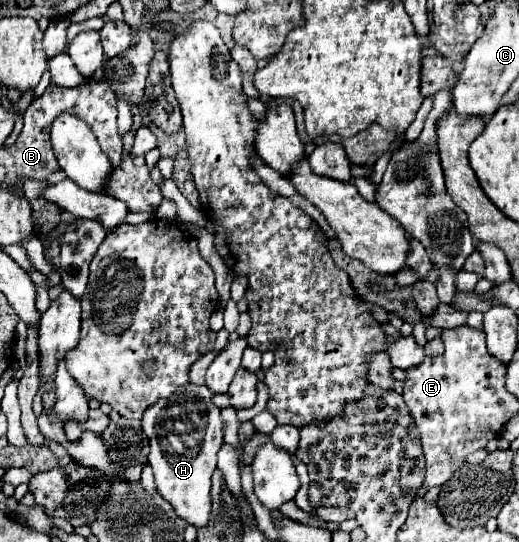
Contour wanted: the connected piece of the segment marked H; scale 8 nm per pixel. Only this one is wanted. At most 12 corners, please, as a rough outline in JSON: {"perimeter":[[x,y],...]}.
{"perimeter":[[206,384],[142,416],[156,488],[190,524],[210,518],[222,414]]}

